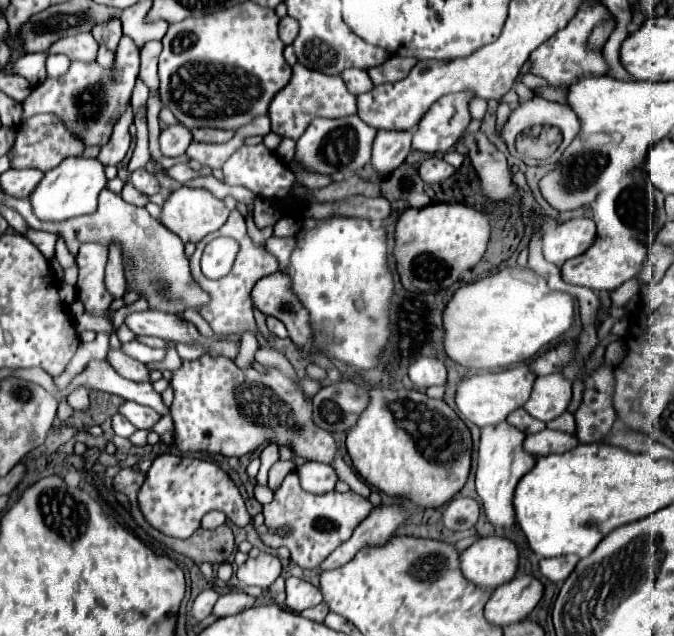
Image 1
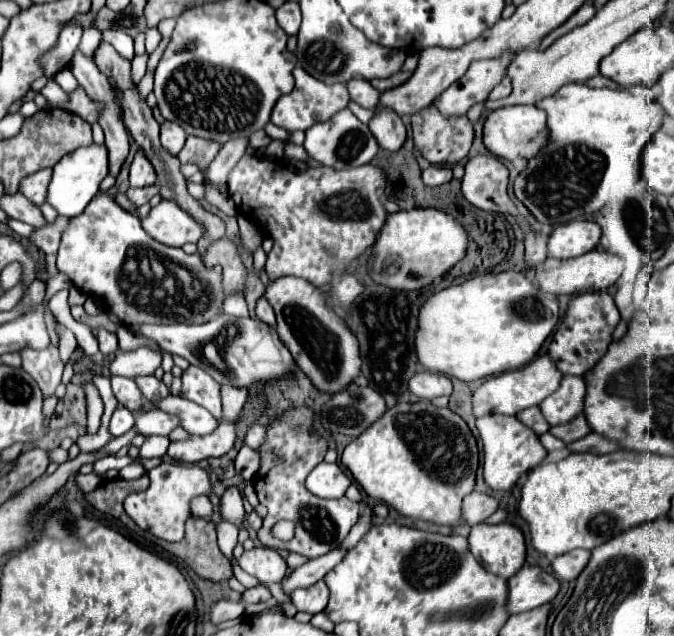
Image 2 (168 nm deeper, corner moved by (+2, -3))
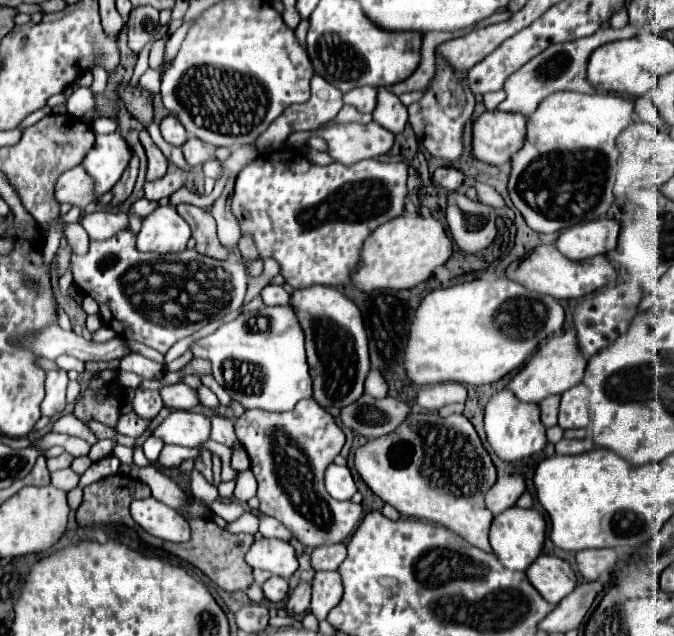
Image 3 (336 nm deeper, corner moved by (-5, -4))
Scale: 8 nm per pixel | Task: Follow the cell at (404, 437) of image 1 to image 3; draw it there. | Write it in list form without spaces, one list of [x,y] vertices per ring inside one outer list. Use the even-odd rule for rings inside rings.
[[[412,412],[394,432],[368,440],[364,446],[360,446],[354,454],[354,466],[370,490],[386,504],[392,504],[402,516],[440,524],[460,534],[472,546],[492,552],[488,548],[488,528],[494,516],[484,508],[484,494],[496,482],[496,468],[482,446],[478,432],[464,414],[442,418],[438,412]]]

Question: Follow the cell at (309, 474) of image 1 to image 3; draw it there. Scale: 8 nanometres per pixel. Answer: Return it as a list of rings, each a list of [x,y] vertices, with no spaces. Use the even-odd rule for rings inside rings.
[[[330,464],[326,468],[326,490],[332,498],[336,500],[350,500],[356,492],[356,484],[352,480],[352,474],[348,470],[348,466],[338,466],[338,464]]]

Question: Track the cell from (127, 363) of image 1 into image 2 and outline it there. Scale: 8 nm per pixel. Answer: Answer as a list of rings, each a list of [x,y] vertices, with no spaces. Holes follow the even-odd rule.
[[[153,375],[137,377],[135,383],[139,385],[139,389],[141,389],[141,393],[145,395],[147,401],[159,401],[159,399],[165,399],[169,395],[169,387],[161,379],[157,379]]]

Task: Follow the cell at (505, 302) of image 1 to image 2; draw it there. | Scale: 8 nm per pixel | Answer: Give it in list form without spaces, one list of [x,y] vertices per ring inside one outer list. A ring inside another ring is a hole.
[[[505,271],[505,273],[485,273],[473,279],[467,279],[459,285],[451,285],[439,293],[433,293],[421,305],[421,323],[417,329],[417,361],[425,371],[445,373],[459,381],[479,381],[483,377],[499,375],[511,369],[527,365],[551,335],[553,327],[559,321],[559,305],[555,299],[539,291],[533,281],[523,273]]]

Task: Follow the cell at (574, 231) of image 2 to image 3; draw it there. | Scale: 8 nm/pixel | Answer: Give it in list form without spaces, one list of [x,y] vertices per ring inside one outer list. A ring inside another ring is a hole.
[[[610,218],[578,224],[564,230],[558,236],[556,248],[570,260],[586,260],[614,250],[618,240],[618,230],[620,224]]]

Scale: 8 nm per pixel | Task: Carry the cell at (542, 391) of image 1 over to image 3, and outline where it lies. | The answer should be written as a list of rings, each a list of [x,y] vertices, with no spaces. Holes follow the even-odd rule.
[[[576,384],[574,388],[570,388],[562,394],[560,412],[558,412],[558,426],[562,430],[586,428],[590,424],[586,396],[588,396],[588,388],[584,384]]]

